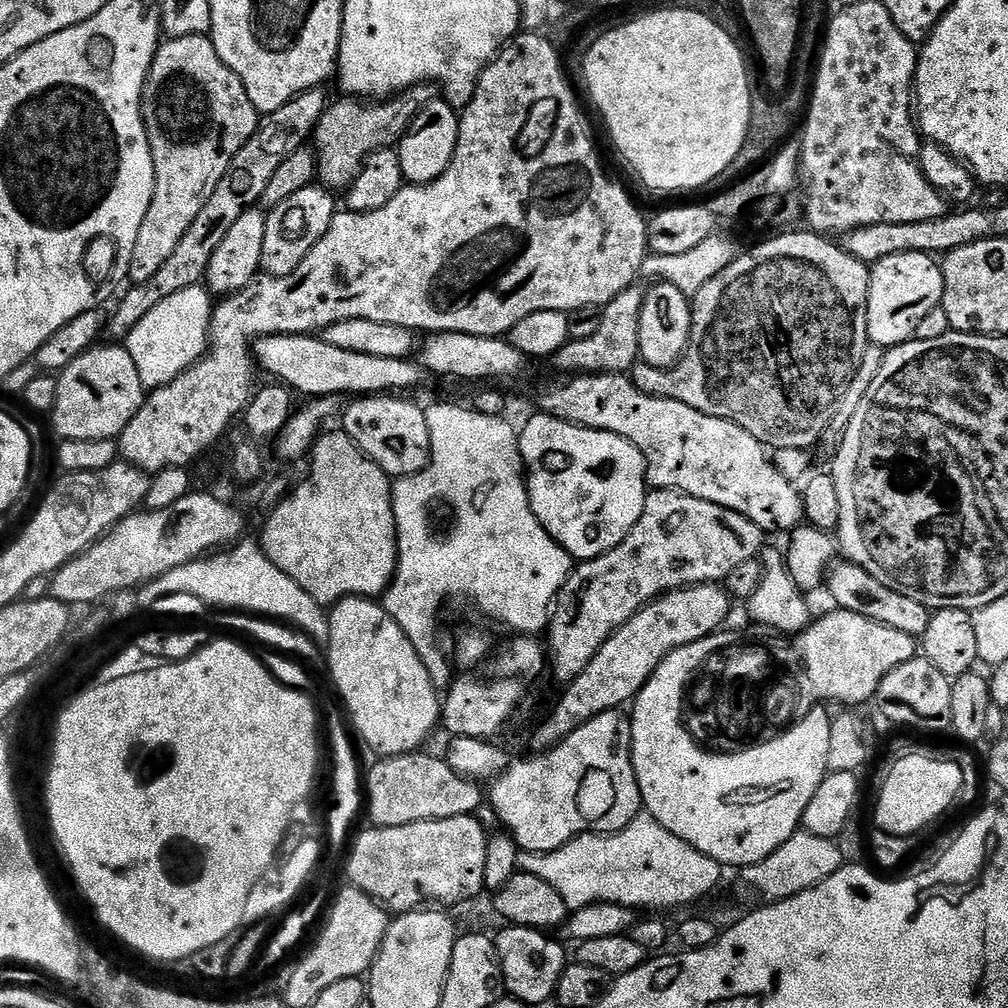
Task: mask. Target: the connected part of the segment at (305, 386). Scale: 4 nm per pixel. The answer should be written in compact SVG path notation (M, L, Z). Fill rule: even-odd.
M316 334L306 336L261 336L254 344L254 360L264 372L277 376L279 383L293 393L301 392L304 398L330 398L338 392L356 392L352 394L400 394L403 388L416 388L426 379L426 373L415 359L374 358L370 354L354 354L354 350L342 350L330 346Z

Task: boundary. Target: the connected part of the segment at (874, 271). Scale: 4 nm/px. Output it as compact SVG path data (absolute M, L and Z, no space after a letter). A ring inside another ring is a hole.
M907 252L906 254L890 254L890 258L882 258L871 265L868 278L868 339L879 348L885 350L905 344L915 337L918 322L930 314L930 310L941 307L944 303L944 269L936 264L927 252Z

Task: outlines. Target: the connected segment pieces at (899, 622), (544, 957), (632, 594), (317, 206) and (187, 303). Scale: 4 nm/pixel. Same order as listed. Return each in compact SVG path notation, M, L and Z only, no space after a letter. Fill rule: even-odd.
M837 559L829 567L826 573L827 588L836 608L845 608L854 614L862 614L862 618L894 626L894 630L902 630L904 634L922 638L926 634L926 626L930 626L932 612L925 601L898 594L898 590L890 590L890 586L882 586L882 582L874 578L874 574L862 570L862 566L852 564L849 560Z
M504 926L500 933L495 933L496 956L500 959L500 974L502 977L502 988L505 993L518 998L526 1006L532 1004L544 1004L551 1001L556 994L558 978L562 978L562 970L566 966L564 960L564 948L556 940L551 940L547 931L538 928L517 928L515 926Z
M675 490L649 491L642 518L626 534L618 546L593 560L585 560L573 567L568 581L556 595L546 629L546 656L553 672L561 685L568 685L598 654L598 650L635 612L644 608L651 600L656 600L665 592L684 588L687 584L715 584L722 582L730 570L735 570L741 562L750 562L759 557L766 544L766 534L754 522L734 510L726 510L714 502L687 496Z
M309 186L290 194L286 202L267 213L266 238L262 241L261 269L270 276L288 276L310 254L310 250L330 230L330 222L338 211L338 200L323 186Z
M195 284L158 302L158 306L154 306L134 326L134 330L130 330L126 347L145 389L161 388L174 382L178 374L204 357L204 353L208 351L208 330L212 325L213 307L214 300L207 287Z

